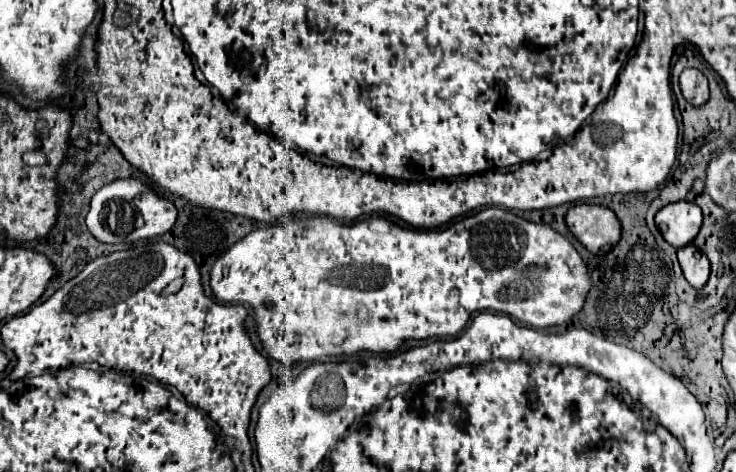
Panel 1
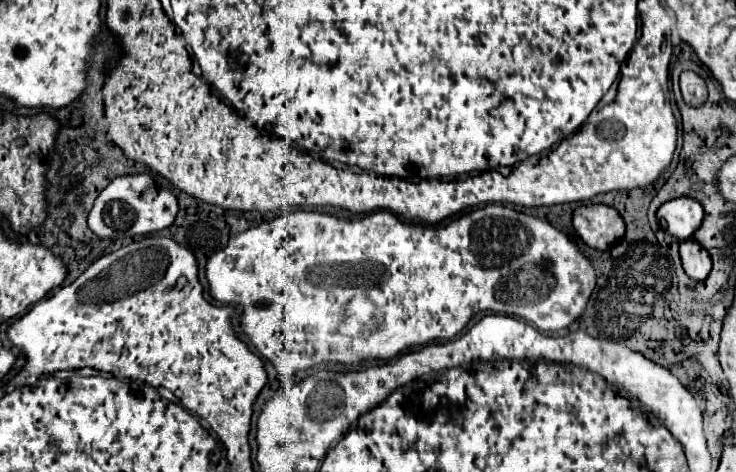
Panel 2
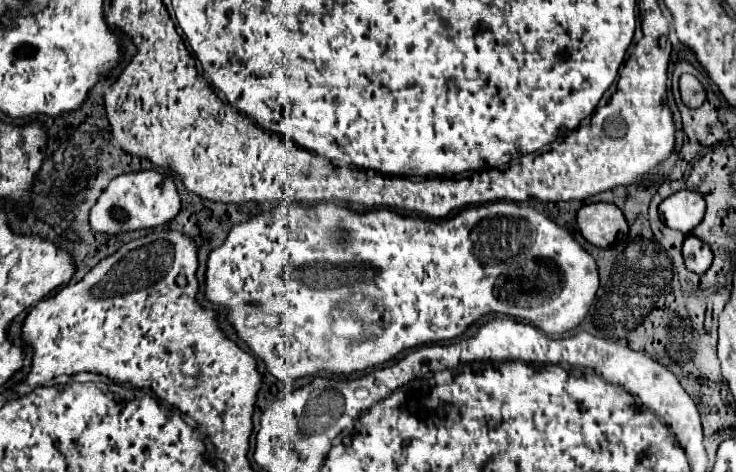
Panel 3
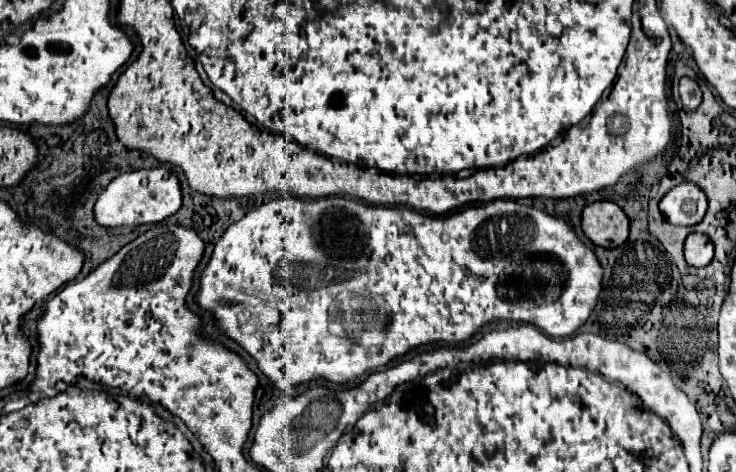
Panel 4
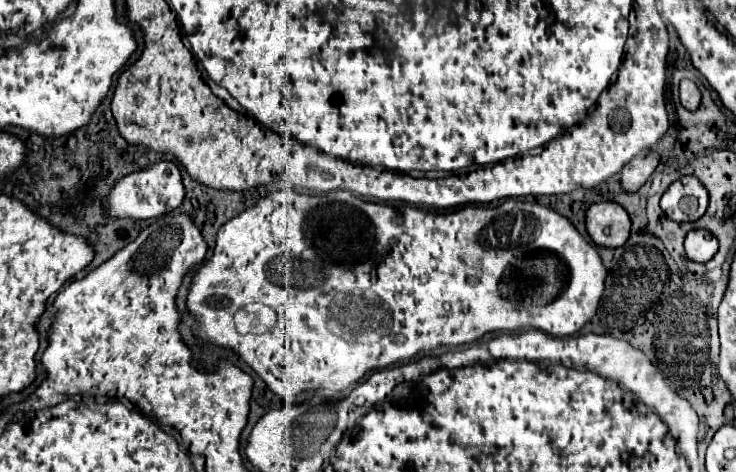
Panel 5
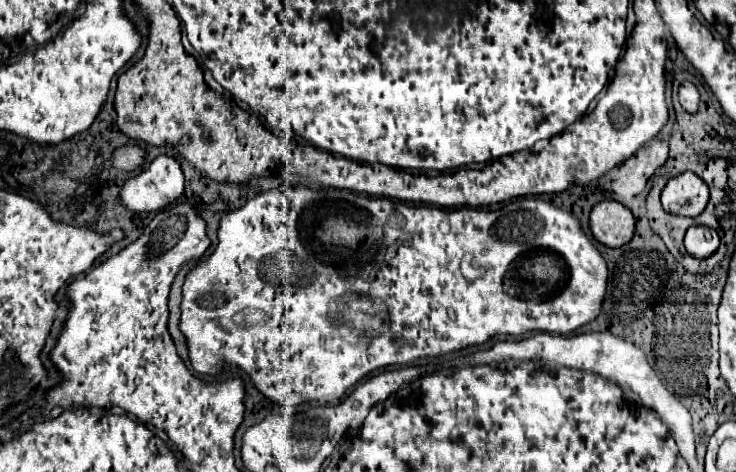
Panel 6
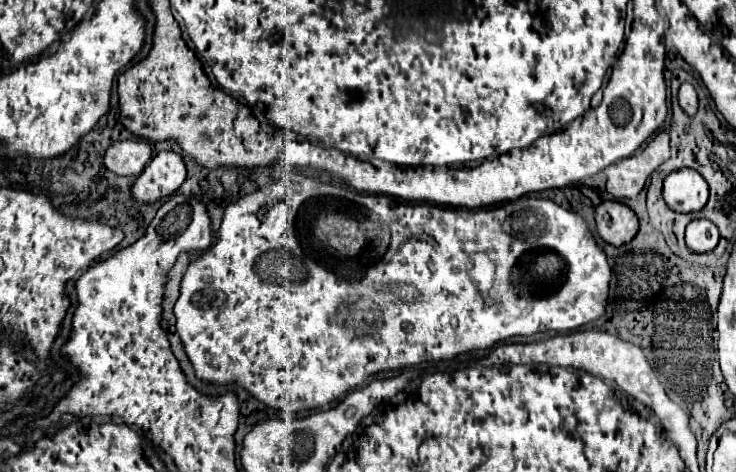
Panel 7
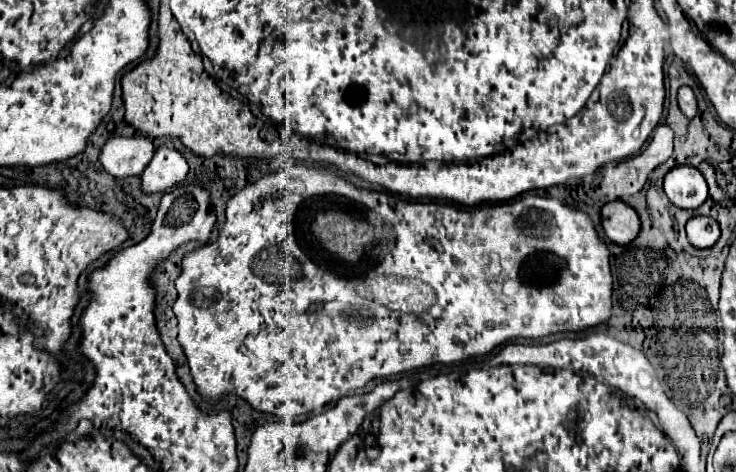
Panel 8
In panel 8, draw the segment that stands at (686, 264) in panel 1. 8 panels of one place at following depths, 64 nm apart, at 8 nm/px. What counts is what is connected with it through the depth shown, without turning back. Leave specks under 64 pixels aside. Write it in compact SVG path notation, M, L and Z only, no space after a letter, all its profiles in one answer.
M694 216L688 224L686 224L686 234L688 240L694 248L710 248L716 244L716 240L720 238L720 228L716 224L714 218L708 216Z

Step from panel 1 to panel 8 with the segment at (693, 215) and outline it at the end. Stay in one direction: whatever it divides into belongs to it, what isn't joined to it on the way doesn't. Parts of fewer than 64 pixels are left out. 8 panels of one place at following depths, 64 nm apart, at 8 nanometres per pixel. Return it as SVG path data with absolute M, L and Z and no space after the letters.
M676 166L664 176L664 192L676 208L696 210L708 198L708 184L696 168Z

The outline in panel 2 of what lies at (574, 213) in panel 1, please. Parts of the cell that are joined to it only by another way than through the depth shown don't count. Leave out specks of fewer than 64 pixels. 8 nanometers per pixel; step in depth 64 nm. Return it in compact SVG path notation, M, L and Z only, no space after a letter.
M604 204L594 206L578 206L572 214L572 226L594 250L610 250L626 232L622 216Z

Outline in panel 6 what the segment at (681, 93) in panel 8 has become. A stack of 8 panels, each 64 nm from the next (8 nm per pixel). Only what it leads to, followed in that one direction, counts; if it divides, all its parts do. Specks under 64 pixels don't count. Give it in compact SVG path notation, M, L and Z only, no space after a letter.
M682 82L680 84L680 104L686 112L694 114L698 110L698 102L700 102L700 94L698 88L692 82Z

